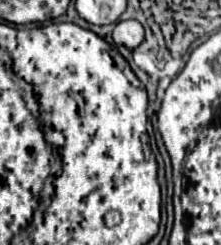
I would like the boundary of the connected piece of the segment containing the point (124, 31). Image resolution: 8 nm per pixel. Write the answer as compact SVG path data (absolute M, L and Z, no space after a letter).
M135 19L119 21L113 29L113 41L117 45L125 45L127 49L135 49L143 43L143 25Z

